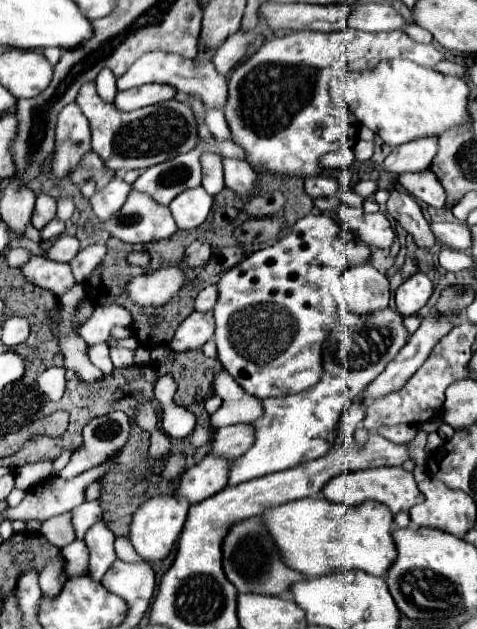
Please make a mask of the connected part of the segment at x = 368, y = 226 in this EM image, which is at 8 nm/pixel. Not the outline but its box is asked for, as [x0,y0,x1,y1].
[337,204,395,248]

